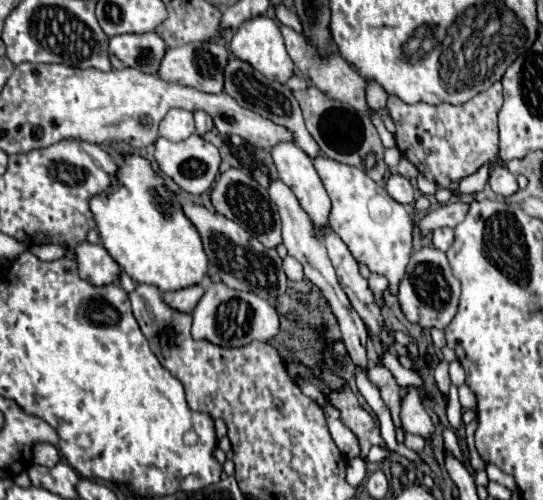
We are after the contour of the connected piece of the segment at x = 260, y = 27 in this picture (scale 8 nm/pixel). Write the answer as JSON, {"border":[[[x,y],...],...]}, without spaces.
{"border":[[[256,16],[252,20],[246,20],[236,30],[236,34],[232,36],[230,50],[232,50],[232,54],[236,58],[252,64],[258,72],[262,72],[264,76],[268,76],[268,80],[276,80],[280,84],[286,84],[288,78],[294,74],[294,62],[290,60],[290,56],[286,52],[280,28],[278,28],[276,20],[270,18],[270,16]]]}

